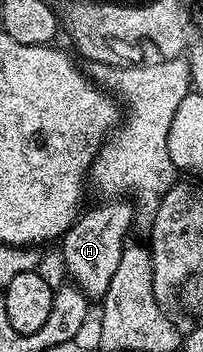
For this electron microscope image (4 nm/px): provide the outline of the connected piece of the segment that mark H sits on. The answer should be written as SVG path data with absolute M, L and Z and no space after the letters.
M111 198L108 204L99 204L82 213L61 238L63 244L63 268L68 272L70 283L87 295L88 301L102 301L109 282L121 263L121 254L125 247L123 235L131 228L133 208L122 204L122 199Z

